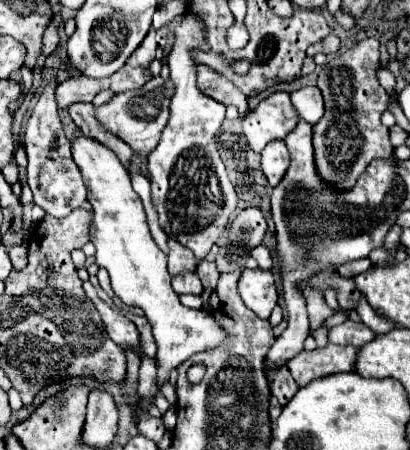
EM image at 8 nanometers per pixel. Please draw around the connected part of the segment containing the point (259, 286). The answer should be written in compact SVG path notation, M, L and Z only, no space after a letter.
M244 268L238 280L238 292L242 302L260 318L268 318L278 302L274 276L262 268Z

